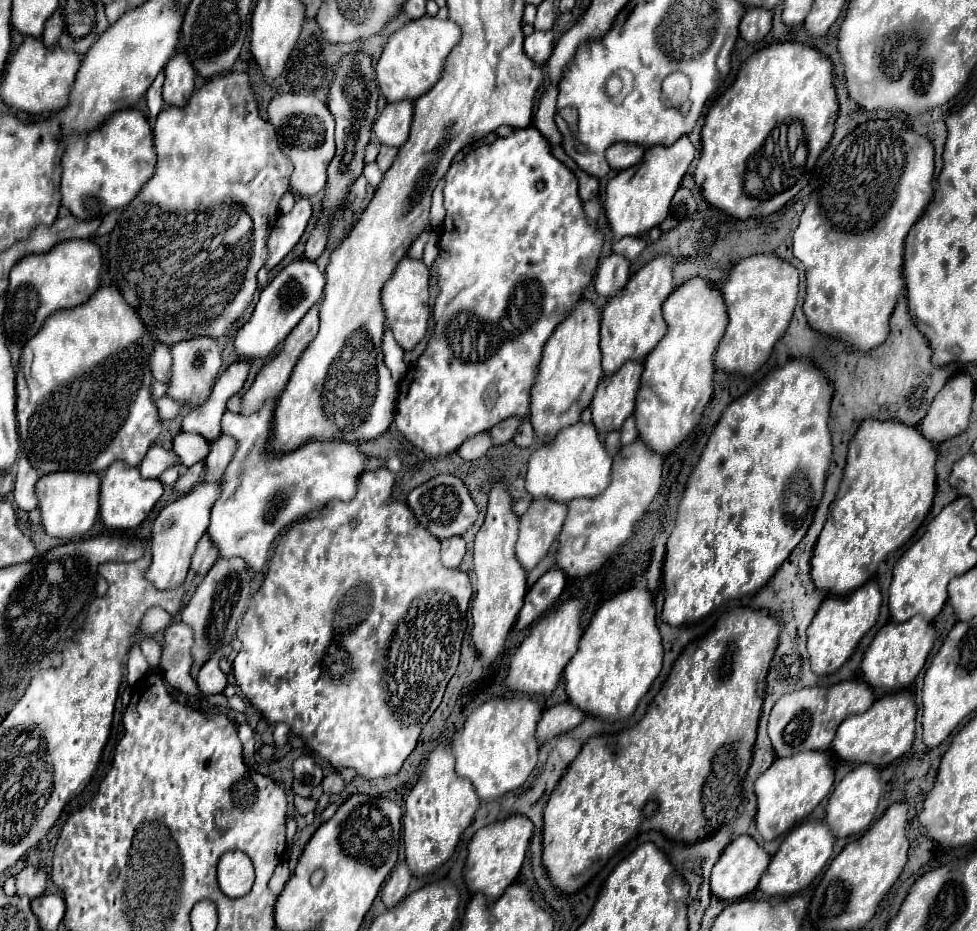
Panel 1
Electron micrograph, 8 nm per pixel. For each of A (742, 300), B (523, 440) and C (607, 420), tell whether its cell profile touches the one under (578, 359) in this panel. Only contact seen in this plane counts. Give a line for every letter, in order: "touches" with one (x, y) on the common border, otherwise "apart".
A: apart
B: touches (532, 428)
C: touches (595, 391)

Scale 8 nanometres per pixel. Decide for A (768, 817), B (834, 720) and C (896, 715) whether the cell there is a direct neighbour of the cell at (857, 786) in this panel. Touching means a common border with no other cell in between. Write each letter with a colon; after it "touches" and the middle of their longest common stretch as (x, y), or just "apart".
A: touches (829, 793)
B: apart
C: touches (870, 764)

